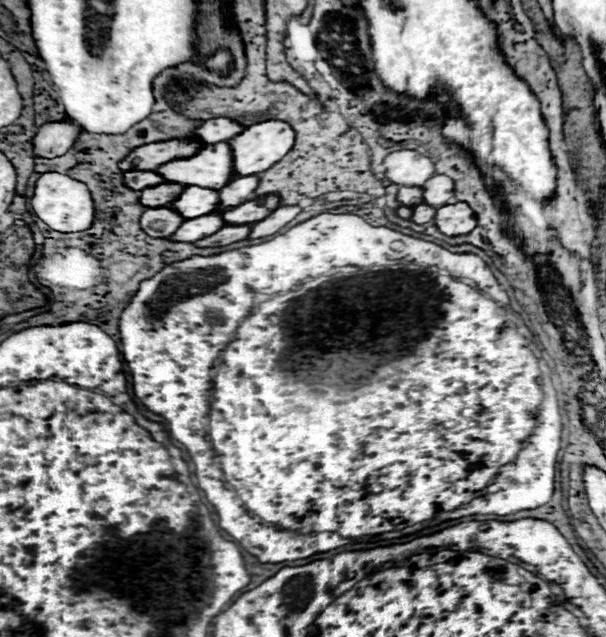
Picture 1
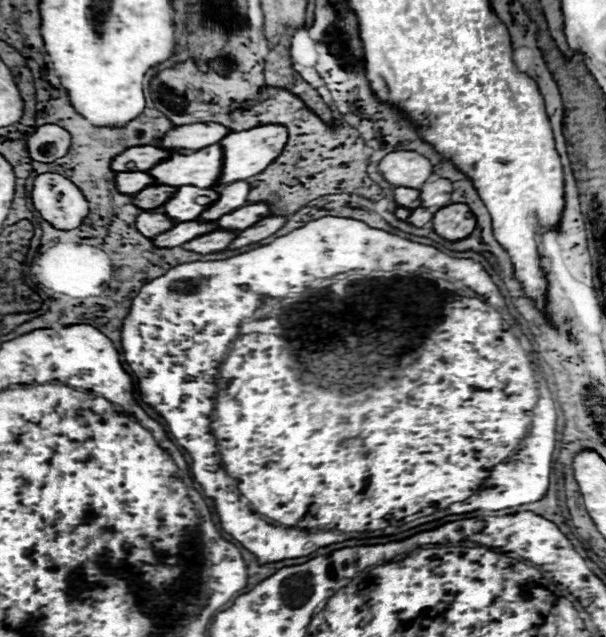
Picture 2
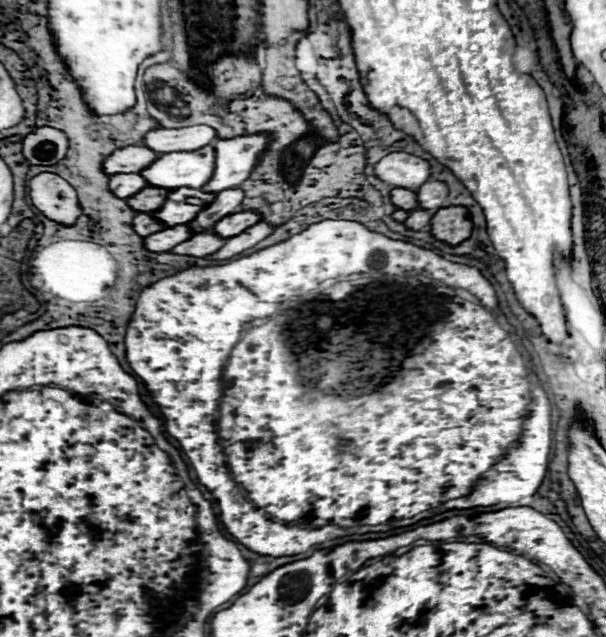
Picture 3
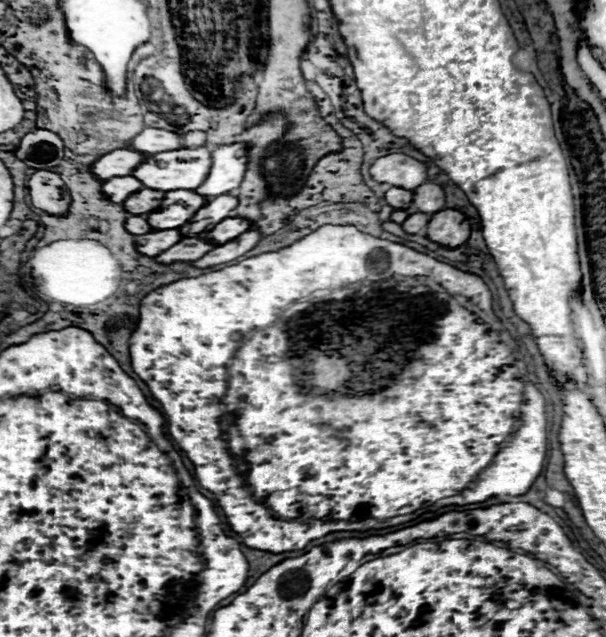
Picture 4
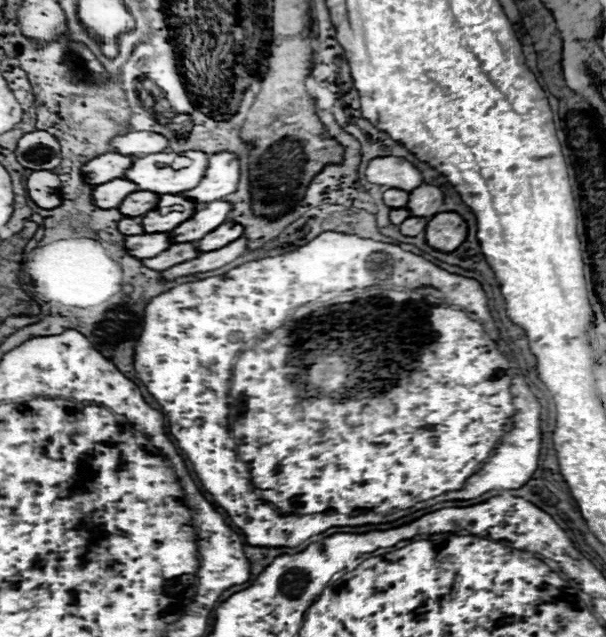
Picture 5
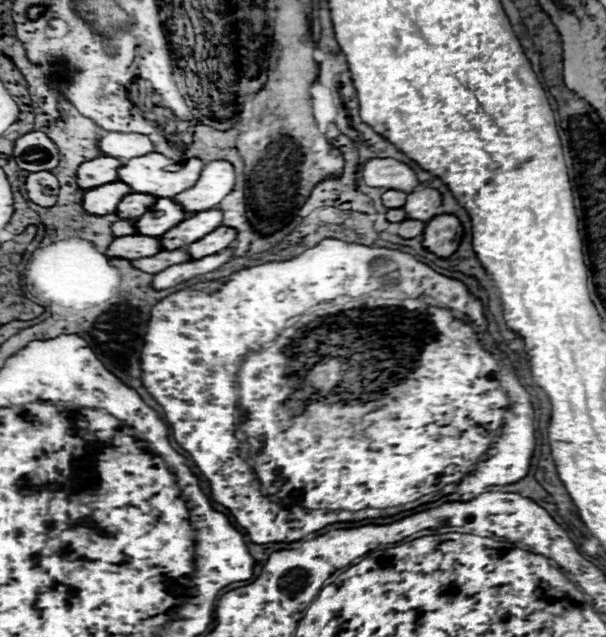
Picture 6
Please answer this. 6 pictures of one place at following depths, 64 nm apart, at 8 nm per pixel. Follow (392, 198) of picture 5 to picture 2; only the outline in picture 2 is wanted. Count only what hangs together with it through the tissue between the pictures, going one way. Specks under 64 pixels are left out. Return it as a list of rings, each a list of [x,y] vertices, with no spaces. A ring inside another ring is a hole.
[[[396,188],[394,190],[394,200],[396,200],[398,206],[410,208],[410,210],[414,210],[422,204],[420,190],[416,190],[416,188]]]

